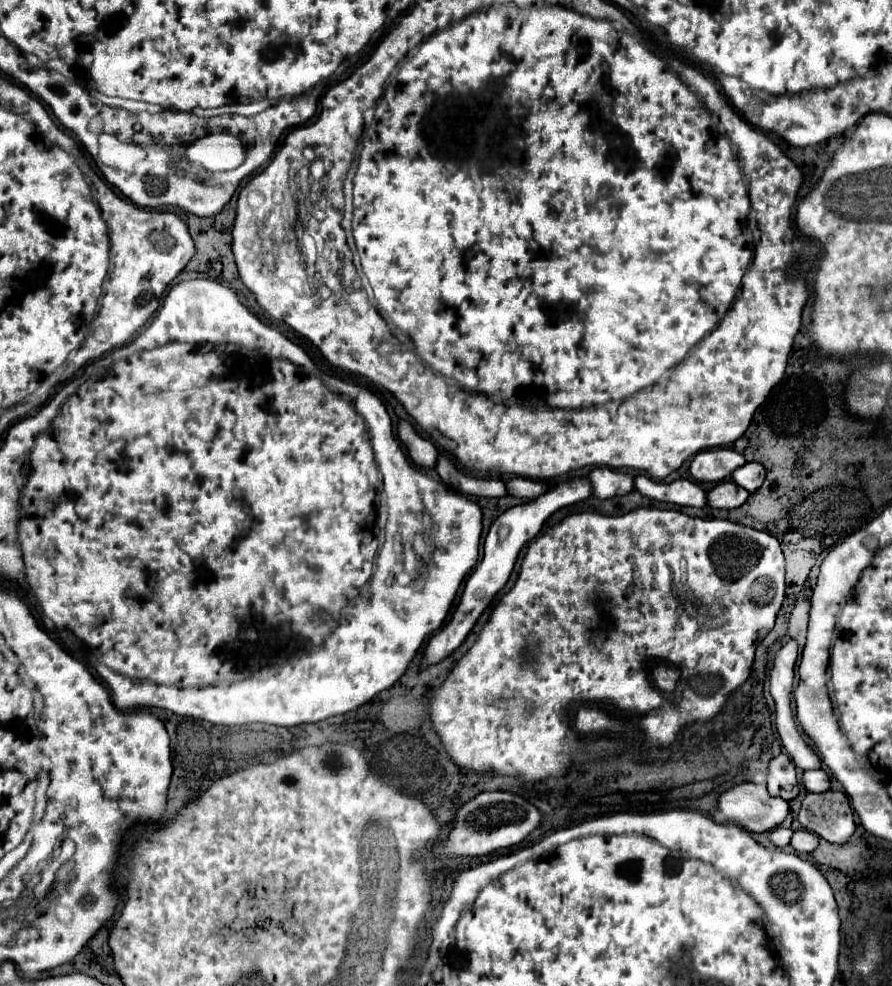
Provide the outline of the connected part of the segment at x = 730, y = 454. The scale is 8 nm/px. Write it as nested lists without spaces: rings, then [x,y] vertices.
[[[733,448],[703,450],[693,458],[689,472],[697,482],[723,482],[739,466],[743,466],[743,462],[745,462],[743,454],[735,452]]]

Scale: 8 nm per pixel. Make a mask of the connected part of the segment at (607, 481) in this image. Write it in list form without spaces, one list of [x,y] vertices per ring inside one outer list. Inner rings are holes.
[[[595,468],[589,474],[589,480],[593,484],[593,496],[597,498],[623,496],[633,490],[633,474],[627,474],[627,472]]]

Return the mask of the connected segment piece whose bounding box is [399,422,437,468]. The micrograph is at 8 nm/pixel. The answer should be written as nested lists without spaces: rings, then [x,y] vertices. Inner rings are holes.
[[[407,422],[399,424],[399,438],[401,438],[401,442],[405,444],[405,448],[409,452],[409,458],[417,466],[435,468],[435,464],[437,464],[437,448],[429,440],[421,438]]]

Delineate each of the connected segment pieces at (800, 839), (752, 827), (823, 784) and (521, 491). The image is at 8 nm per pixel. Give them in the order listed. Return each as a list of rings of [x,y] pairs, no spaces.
[[[799,830],[791,838],[791,846],[797,852],[813,852],[819,846],[819,838],[815,834],[811,834],[809,830]]]
[[[743,782],[719,796],[717,808],[723,818],[749,832],[769,832],[789,814],[789,804],[767,792],[765,784]]]
[[[809,770],[803,774],[803,786],[807,792],[827,792],[831,788],[829,774],[825,770]]]
[[[513,478],[507,482],[507,490],[509,490],[509,494],[513,494],[517,498],[535,500],[547,492],[547,484],[533,480],[533,478]]]

